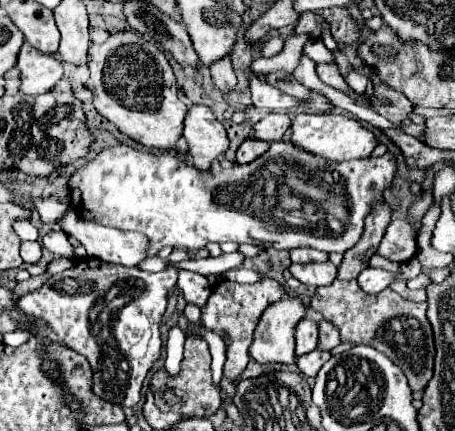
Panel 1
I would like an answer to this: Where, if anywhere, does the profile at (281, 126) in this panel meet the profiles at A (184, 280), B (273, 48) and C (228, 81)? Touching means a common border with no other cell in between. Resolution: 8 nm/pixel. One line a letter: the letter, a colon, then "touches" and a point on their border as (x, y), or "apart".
A: apart
B: apart
C: apart

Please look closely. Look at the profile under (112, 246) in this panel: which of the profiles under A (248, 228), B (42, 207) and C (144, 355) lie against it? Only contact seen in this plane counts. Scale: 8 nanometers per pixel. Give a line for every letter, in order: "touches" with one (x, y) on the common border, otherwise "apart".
A: touches (114, 227)
B: touches (62, 216)
C: touches (110, 262)

